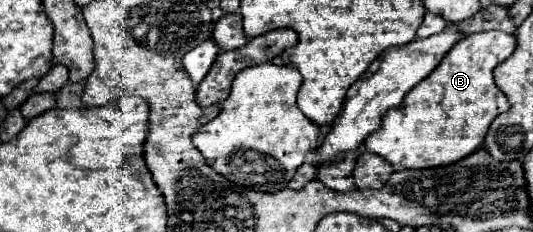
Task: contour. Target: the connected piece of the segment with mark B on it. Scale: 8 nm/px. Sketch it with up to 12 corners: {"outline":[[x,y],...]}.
{"outline":[[515,35],[457,41],[365,149],[403,169],[479,149]]}

